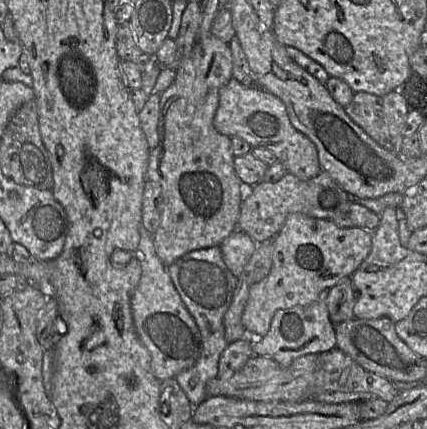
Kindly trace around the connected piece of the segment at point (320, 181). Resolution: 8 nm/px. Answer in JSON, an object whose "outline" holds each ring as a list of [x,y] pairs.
{"outline":[[[324,170],[309,180],[302,180],[291,173],[287,173],[275,183],[261,181],[253,186],[252,193],[242,200],[238,229],[249,235],[256,243],[261,243],[269,238],[274,238],[287,218],[294,213],[331,220],[349,203],[350,197]]]}

